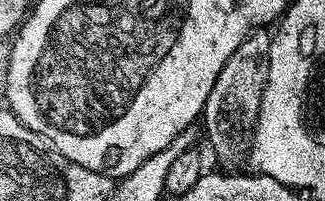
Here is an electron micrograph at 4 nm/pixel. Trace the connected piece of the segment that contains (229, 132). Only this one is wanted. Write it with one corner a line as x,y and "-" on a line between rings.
262,27
254,29
231,51
231,59
223,63
223,71
219,71
219,79
215,79
215,87
211,87
211,95
207,95
203,122
203,137
209,140
213,153
222,161
222,166
237,167
246,160
249,146
253,140
253,128
257,122
259,103
263,99
263,91
267,83
267,67
269,52
273,42
270,30

